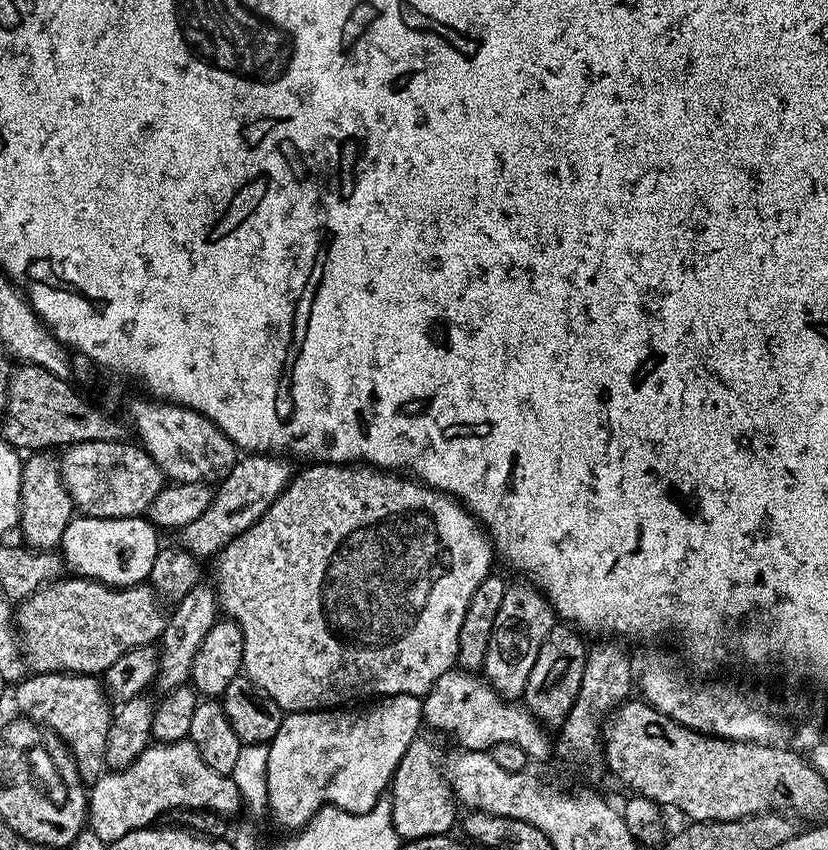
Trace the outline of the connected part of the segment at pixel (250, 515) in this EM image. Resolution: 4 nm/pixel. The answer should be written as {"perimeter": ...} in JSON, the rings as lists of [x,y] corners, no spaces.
{"perimeter":[[[276,454],[245,455],[243,459],[236,463],[234,470],[230,470],[228,477],[215,489],[215,496],[206,512],[196,521],[186,525],[185,528],[179,529],[179,543],[182,547],[191,556],[197,558],[209,556],[209,558],[212,558],[222,551],[231,540],[238,538],[246,530],[250,530],[250,526],[254,526],[254,522],[258,522],[258,518],[262,518],[262,514],[266,514],[266,510],[270,510],[272,503],[284,493],[294,475],[294,468],[291,468],[284,460],[287,459]]]}

